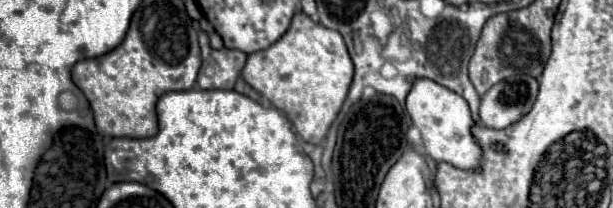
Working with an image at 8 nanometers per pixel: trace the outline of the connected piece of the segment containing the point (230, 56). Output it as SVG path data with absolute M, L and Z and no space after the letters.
M193 21L193 27L199 32L199 46L201 46L201 70L199 70L199 78L197 84L201 90L233 90L247 54L243 54L241 50L213 50L209 46L209 38L207 34L200 30L197 21Z

